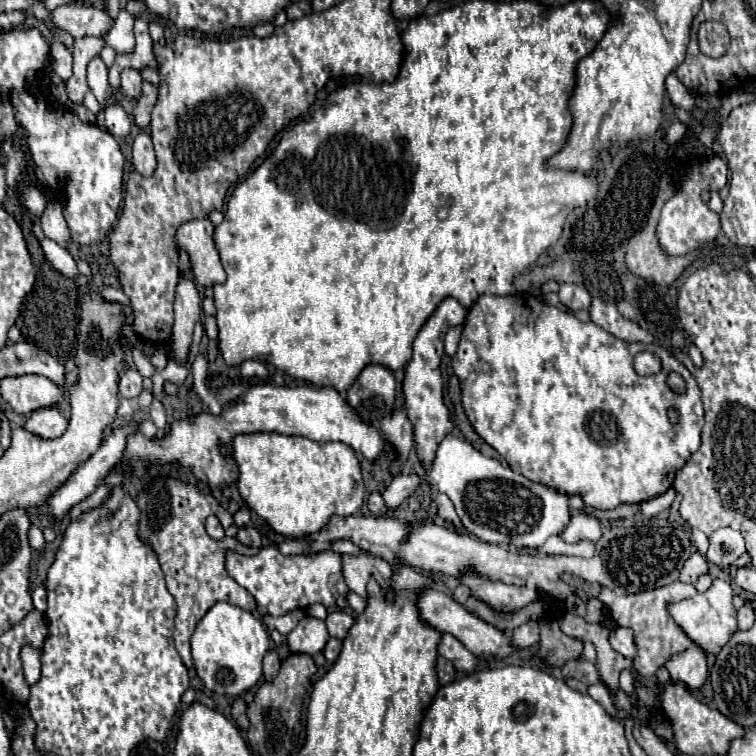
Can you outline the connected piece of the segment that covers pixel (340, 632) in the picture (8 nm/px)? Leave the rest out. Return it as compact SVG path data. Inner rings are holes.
M333 610L333 612L329 612L329 616L327 616L327 620L325 620L329 634L335 636L335 638L341 638L341 640L347 636L349 628L353 626L353 622L355 622L355 618L353 618L351 614L343 612L343 610Z

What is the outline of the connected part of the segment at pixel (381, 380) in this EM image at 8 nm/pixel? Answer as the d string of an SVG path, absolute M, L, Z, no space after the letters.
M369 364L347 392L347 404L367 422L379 422L391 416L395 404L393 372L379 364Z

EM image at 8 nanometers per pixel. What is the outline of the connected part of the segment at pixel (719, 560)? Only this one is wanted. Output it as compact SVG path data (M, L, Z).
M719 528L711 538L709 538L709 550L707 550L707 560L731 568L733 562L745 554L745 540L743 536L733 530L733 528Z

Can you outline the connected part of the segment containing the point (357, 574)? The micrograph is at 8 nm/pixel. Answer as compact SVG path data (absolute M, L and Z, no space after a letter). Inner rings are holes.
M367 552L359 554L341 554L343 560L343 578L349 590L357 592L361 598L367 598L367 582L373 576L383 588L389 588L391 566L389 562L371 556Z

